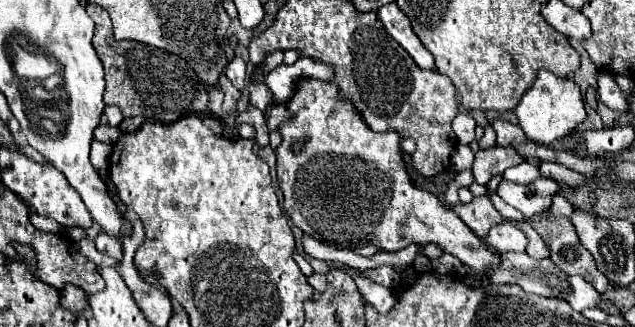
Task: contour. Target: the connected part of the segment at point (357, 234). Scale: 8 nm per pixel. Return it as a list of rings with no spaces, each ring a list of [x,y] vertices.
[[[300,80],[288,110],[294,118],[278,128],[284,138],[276,150],[278,184],[284,192],[286,216],[306,236],[350,250],[374,244],[394,252],[410,244],[436,244],[482,274],[500,262],[450,208],[410,182],[400,154],[400,136],[372,132],[356,108],[338,96],[336,84]]]

